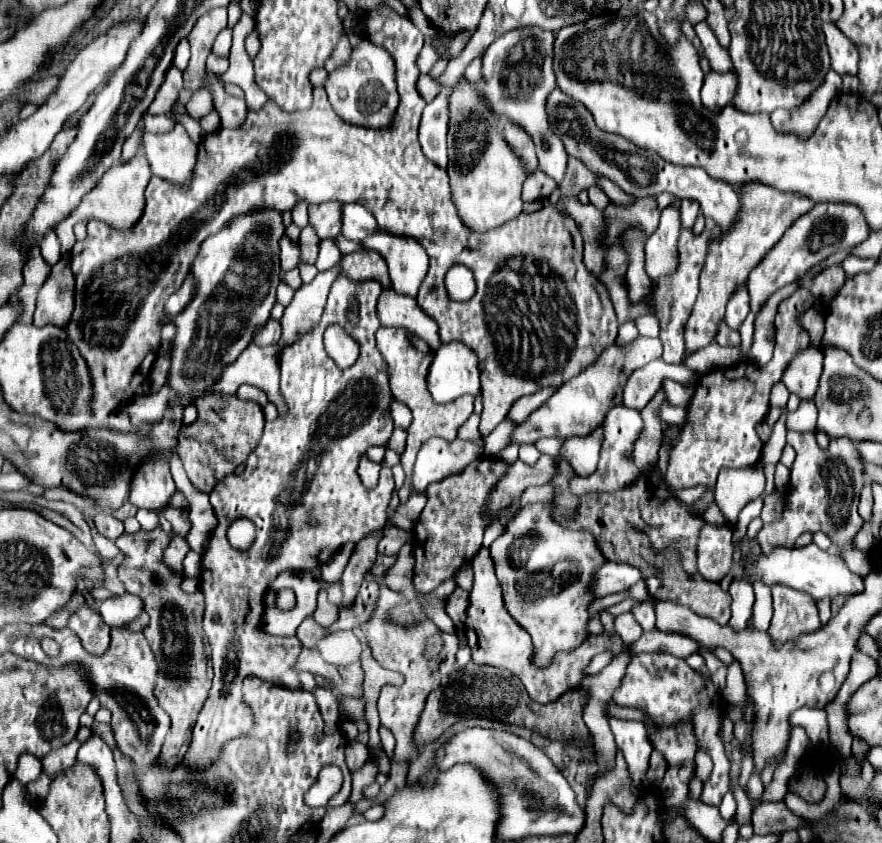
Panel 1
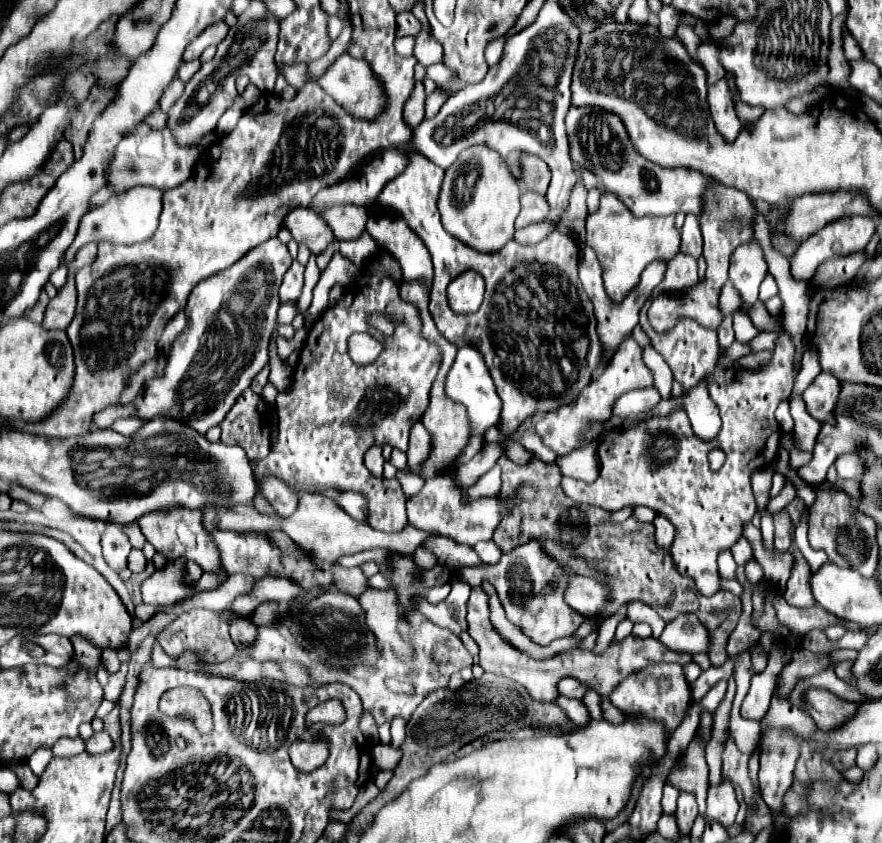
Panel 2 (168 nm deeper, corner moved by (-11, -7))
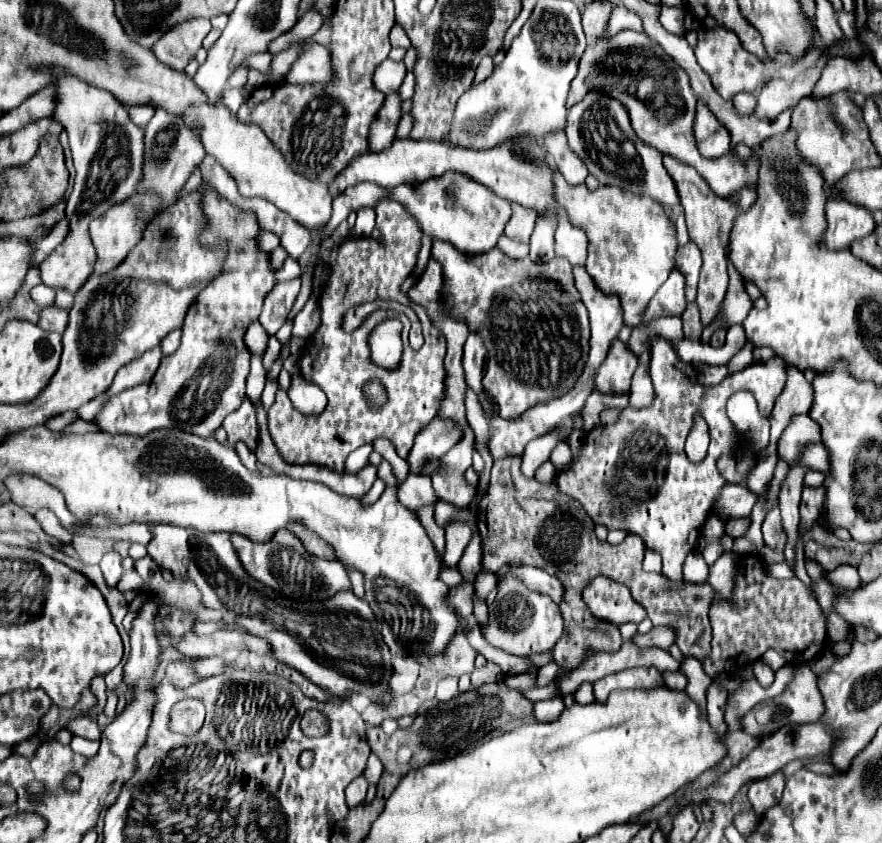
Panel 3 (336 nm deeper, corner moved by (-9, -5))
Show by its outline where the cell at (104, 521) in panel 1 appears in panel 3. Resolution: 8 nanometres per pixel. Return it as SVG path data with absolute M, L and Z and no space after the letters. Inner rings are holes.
M114 551L106 553L100 561L100 569L104 573L104 581L108 587L116 587L122 577L122 557Z

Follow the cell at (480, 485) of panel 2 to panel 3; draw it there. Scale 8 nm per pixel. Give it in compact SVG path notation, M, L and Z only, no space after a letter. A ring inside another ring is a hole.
M440 501L435 505L435 521L439 526L444 526L448 519L460 510L461 508L452 505L451 503Z

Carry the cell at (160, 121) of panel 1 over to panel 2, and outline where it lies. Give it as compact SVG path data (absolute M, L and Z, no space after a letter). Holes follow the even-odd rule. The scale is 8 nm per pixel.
M154 109L154 113L150 113L146 117L146 123L152 127L152 129L158 129L162 131L166 127L166 113L162 109Z

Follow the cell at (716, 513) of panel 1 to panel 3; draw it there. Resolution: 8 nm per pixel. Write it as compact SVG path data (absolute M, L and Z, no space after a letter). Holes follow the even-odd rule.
M646 551L646 557L644 557L644 569L646 571L660 571L660 567L662 567L662 557L656 553L656 551Z

